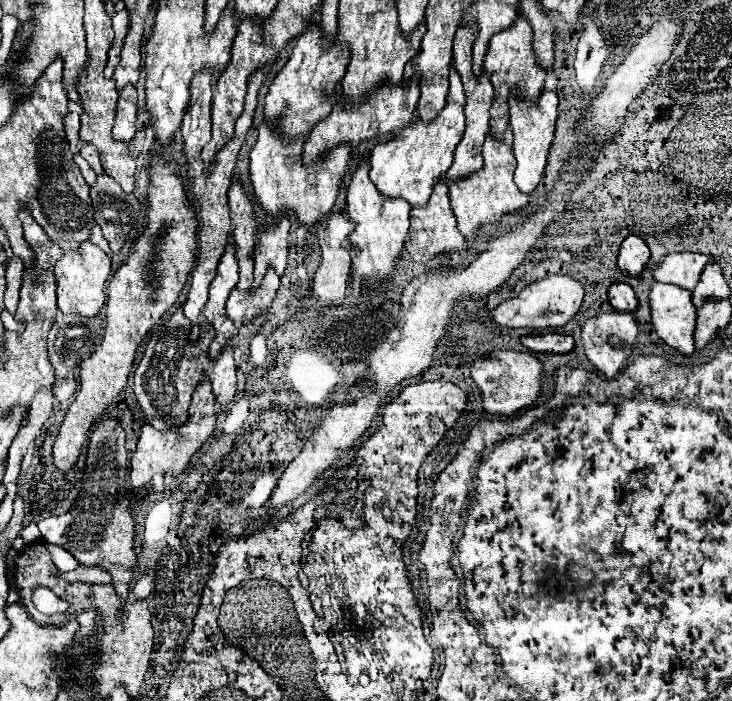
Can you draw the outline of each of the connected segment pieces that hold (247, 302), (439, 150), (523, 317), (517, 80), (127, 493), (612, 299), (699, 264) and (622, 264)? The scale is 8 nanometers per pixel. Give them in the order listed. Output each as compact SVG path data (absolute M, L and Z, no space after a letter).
M268 268L262 284L256 290L240 292L238 288L234 288L226 302L228 316L238 324L248 324L254 316L264 314L268 310L268 306L276 296L278 286L280 286L278 274L274 272L274 268Z
M450 66L450 90L446 96L444 110L438 112L438 116L432 122L420 122L414 120L410 126L402 128L392 140L380 142L370 152L370 180L374 186L384 194L392 198L404 198L412 206L424 206L430 198L432 186L436 180L446 174L454 160L454 150L464 134L464 90L458 72L454 66Z
M552 274L528 284L516 298L510 298L498 304L496 308L488 310L488 316L496 324L508 328L556 328L564 326L578 312L582 300L584 300L584 288L580 282L564 274Z
M518 16L512 26L504 28L502 32L496 32L488 42L488 52L484 58L484 70L490 74L490 82L494 86L494 102L492 102L492 120L490 130L492 136L502 140L504 130L510 122L508 118L508 96L512 88L518 88L526 100L536 100L540 90L544 88L544 68L538 66L534 48L532 48L532 26L526 16Z
M112 412L100 416L92 428L88 442L86 468L82 478L82 488L76 496L72 508L58 518L46 518L38 522L42 538L68 550L80 564L102 566L112 576L112 586L124 604L130 590L130 580L136 566L134 552L134 520L132 520L132 498L134 490L128 484L128 450L126 434L120 426L120 418Z
M614 282L608 290L608 302L614 306L618 312L634 312L638 306L634 290L624 284L624 282Z
M668 252L652 270L656 282L676 284L692 292L700 280L700 272L708 264L708 256L696 252Z
M628 236L618 252L618 268L628 274L628 276L638 276L646 262L650 260L650 250L646 246L646 242L640 236Z

